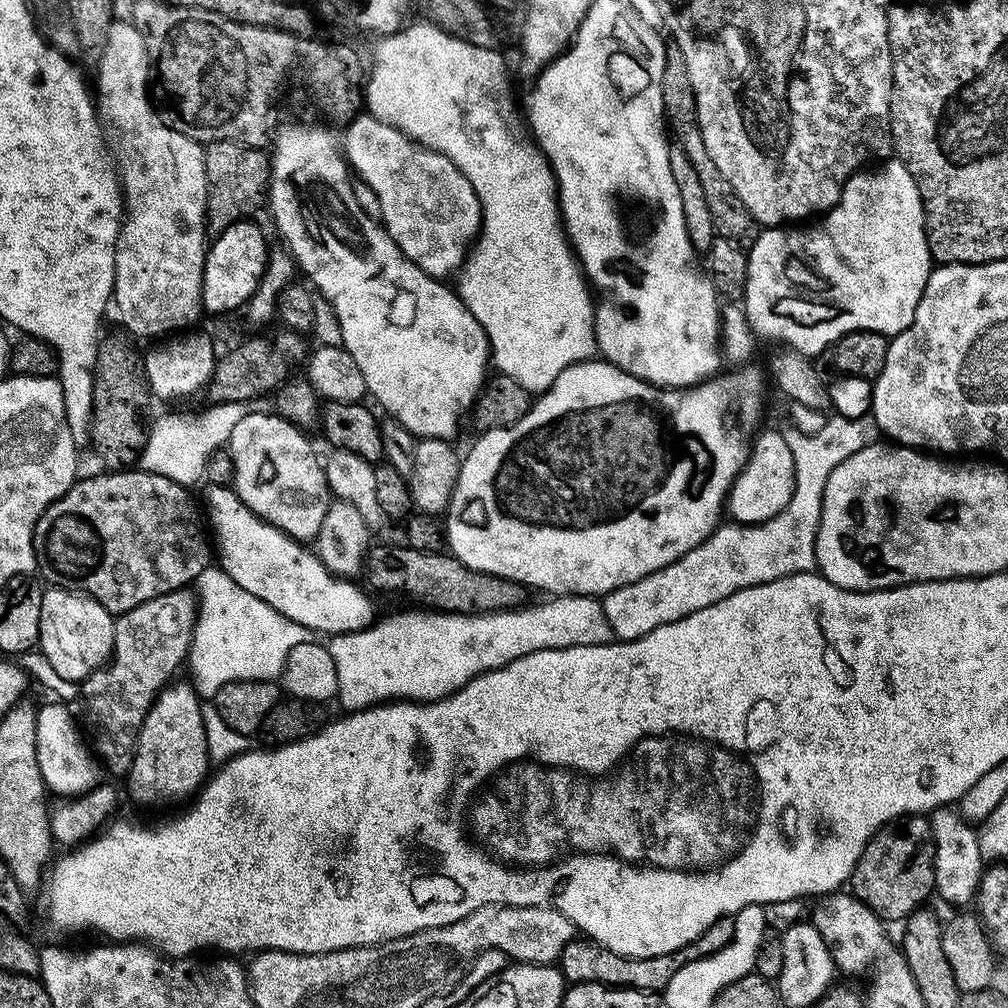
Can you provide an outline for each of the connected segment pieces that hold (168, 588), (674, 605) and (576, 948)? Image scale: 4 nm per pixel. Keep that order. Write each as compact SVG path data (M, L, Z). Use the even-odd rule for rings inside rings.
M104 470L101 476L88 476L77 479L75 484L52 503L38 518L36 528L32 532L32 545L36 551L36 566L39 575L48 579L49 585L57 588L68 588L71 592L82 592L84 595L94 598L103 608L113 614L129 612L134 606L142 606L142 602L150 602L150 598L158 598L167 592L173 592L179 588L187 588L202 575L214 560L214 548L210 543L209 533L206 531L206 520L196 509L192 496L185 485L174 482L162 474L154 474L143 470Z
M794 476L794 494L790 494L790 502L786 502L784 509L778 514L774 514L774 518L761 524L721 523L716 531L710 533L697 548L690 550L670 566L666 566L638 582L630 582L626 586L607 593L603 597L602 603L604 605L604 617L611 635L620 642L637 640L650 634L650 630L654 630L658 626L678 622L714 602L722 602L722 598L734 594L738 590L746 590L750 586L758 586L766 582L774 582L778 578L786 578L786 570L790 570L790 576L794 575L794 568L802 572L802 566L806 566L808 556L810 556L810 552L808 552L810 538L816 538L810 534L813 534L812 530L818 530L820 525L823 497L800 496L800 476Z
M573 938L562 950L558 967L569 985L609 984L612 988L637 988L643 992L660 994L670 982L670 978L674 978L674 974L678 974L682 966L690 966L692 959L685 949L679 948L670 954L636 960L633 956L614 954L614 950L602 946L597 940Z

